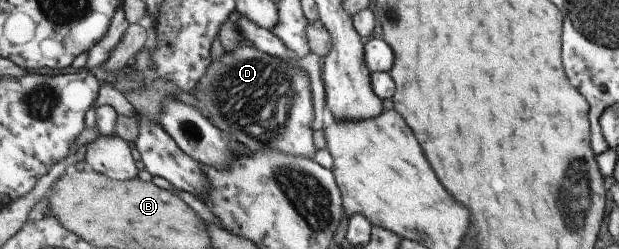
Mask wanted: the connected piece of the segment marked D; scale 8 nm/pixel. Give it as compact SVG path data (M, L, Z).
M242 44L238 50L225 52L219 59L213 60L208 73L197 84L196 99L199 101L198 107L213 119L216 126L220 126L224 132L234 134L240 142L244 142L246 147L250 146L254 151L274 147L294 156L314 158L316 154L318 149L315 141L317 130L314 130L316 108L312 96L312 78L305 69L292 61L260 50L254 44L252 46Z

